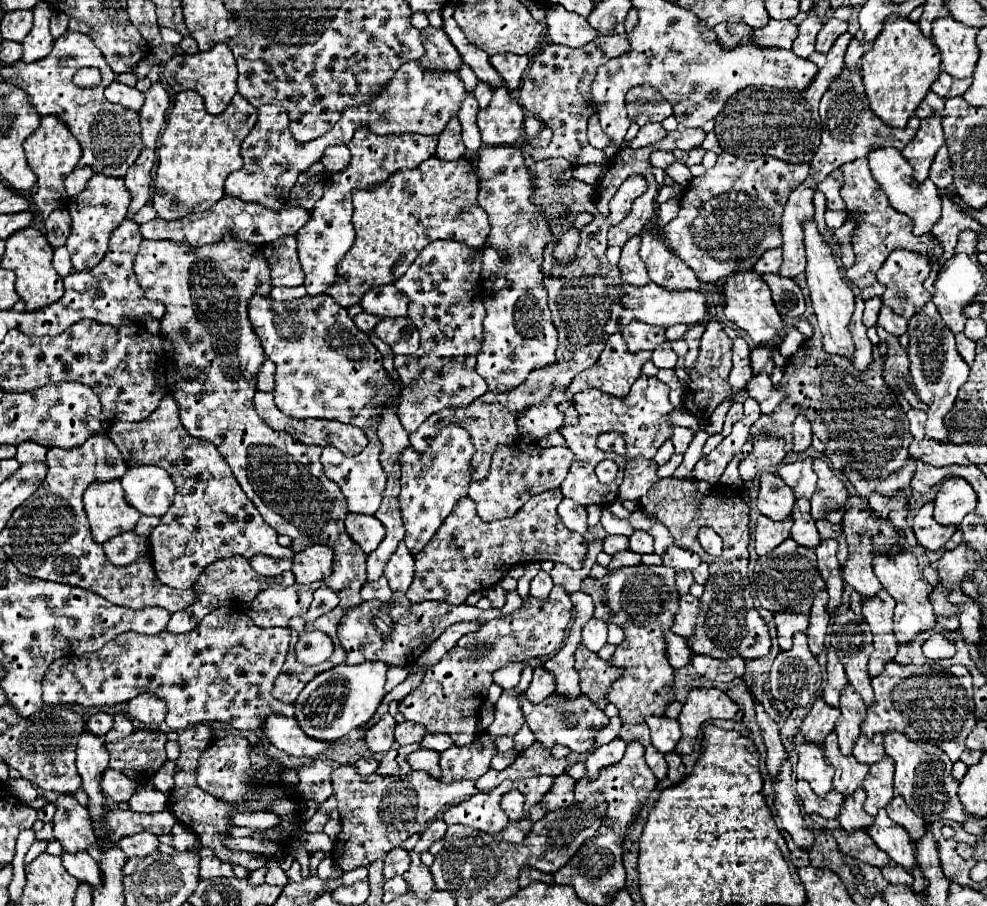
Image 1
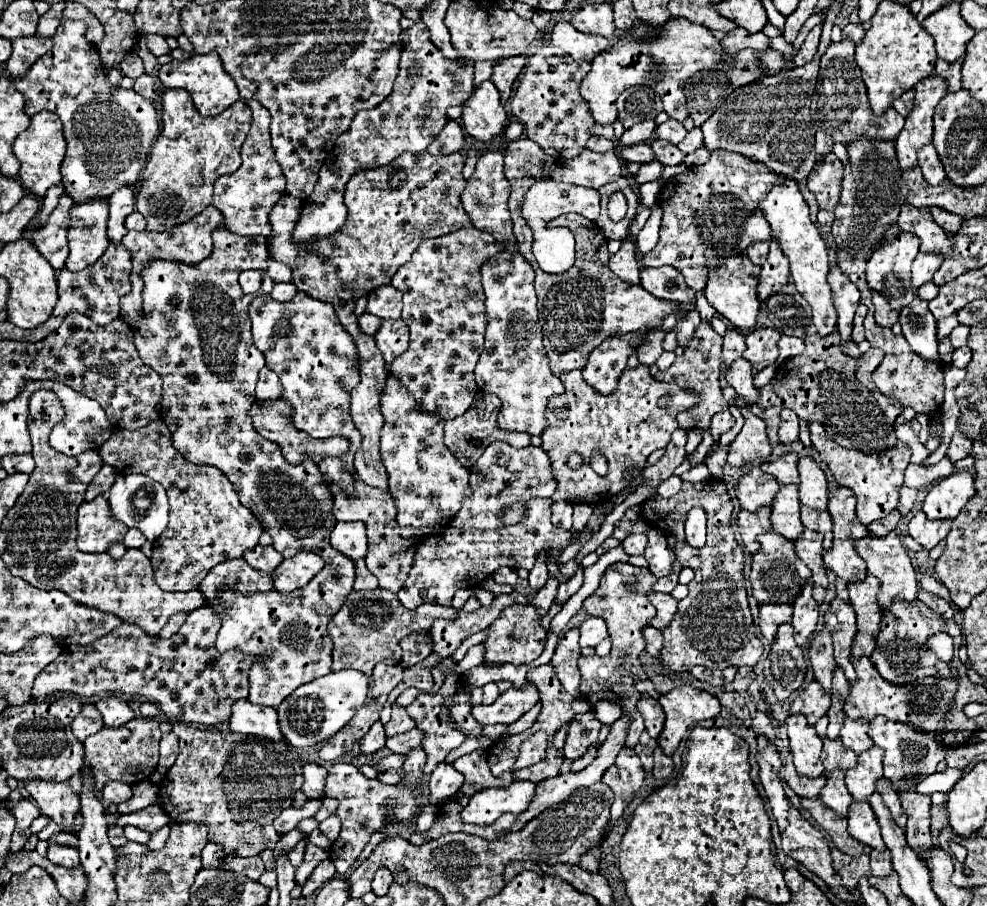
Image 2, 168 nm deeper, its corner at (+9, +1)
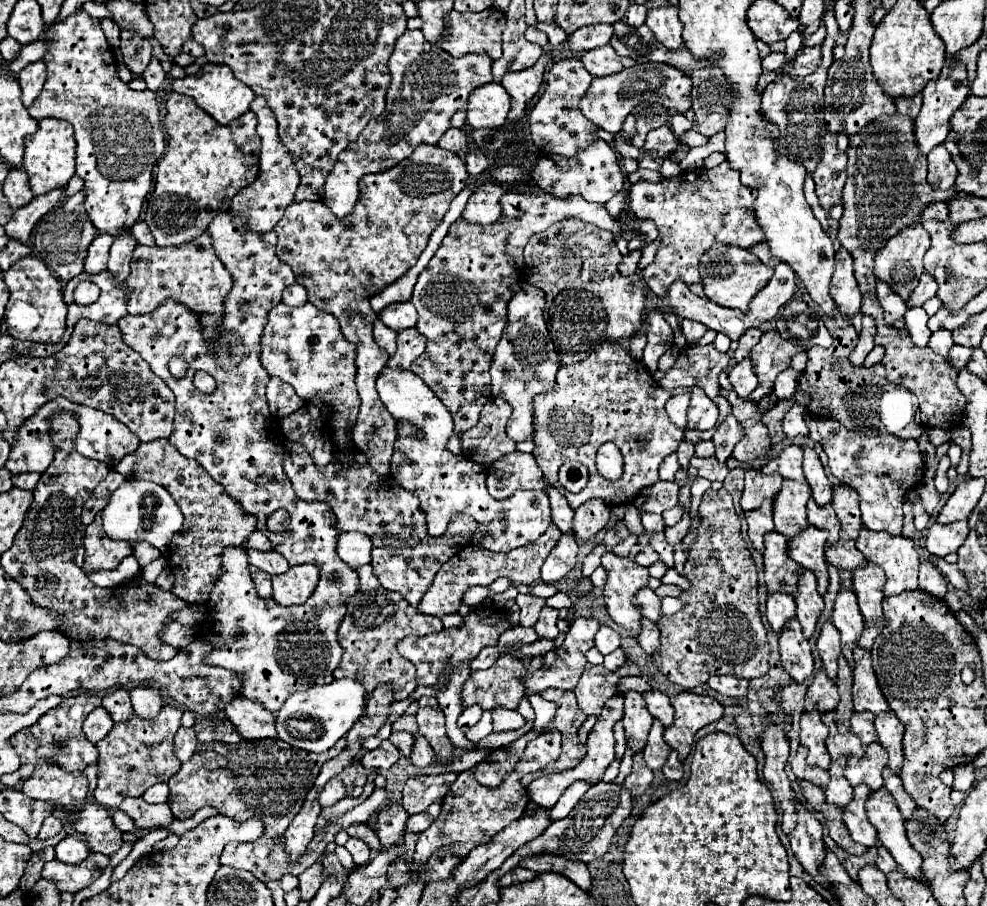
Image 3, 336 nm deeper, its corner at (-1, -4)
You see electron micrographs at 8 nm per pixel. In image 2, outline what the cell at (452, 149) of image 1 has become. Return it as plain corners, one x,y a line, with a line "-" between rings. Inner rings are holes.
447,120
445,128
429,144
427,152
429,154
443,154
443,156
447,156
447,154
459,152
463,148
463,142
465,142
465,134
463,134
463,128
459,126
459,122

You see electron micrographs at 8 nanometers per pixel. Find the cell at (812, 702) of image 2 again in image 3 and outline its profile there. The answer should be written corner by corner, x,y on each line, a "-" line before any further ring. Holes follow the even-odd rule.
819,671
813,683
807,689
807,703
815,707
821,715
827,711
835,711
839,703
839,693
835,681
831,681
823,671

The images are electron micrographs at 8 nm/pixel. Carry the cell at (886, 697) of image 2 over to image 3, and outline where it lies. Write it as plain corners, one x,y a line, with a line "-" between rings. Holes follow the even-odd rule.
855,647
855,669
853,669
853,711
869,711
875,717
889,713
889,703
885,703
885,695
881,695
881,687
877,683
873,665
871,665
871,653

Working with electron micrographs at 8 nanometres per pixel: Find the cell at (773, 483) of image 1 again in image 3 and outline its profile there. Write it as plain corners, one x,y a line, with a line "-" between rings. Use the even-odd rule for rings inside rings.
749,469
745,473
745,489
741,497
741,509
753,511
761,507
765,499
775,499
777,491
781,491
783,477
781,475
765,475
761,469

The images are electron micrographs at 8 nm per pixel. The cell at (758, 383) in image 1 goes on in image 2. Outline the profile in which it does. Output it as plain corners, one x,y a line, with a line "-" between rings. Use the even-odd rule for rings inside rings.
737,358
737,362
733,362
727,368
725,380
729,386
735,388
735,392
739,396
743,396
747,402
755,404
759,400
759,392
753,388
753,374
751,374
751,364
745,358

